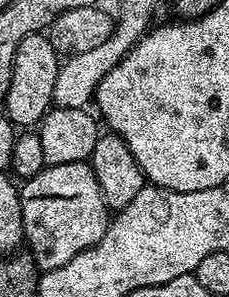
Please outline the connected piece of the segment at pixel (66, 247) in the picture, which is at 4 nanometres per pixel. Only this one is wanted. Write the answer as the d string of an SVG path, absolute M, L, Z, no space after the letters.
M88 161L48 164L37 175L26 177L18 191L25 248L43 272L65 266L69 258L77 258L81 250L105 238L109 209Z

